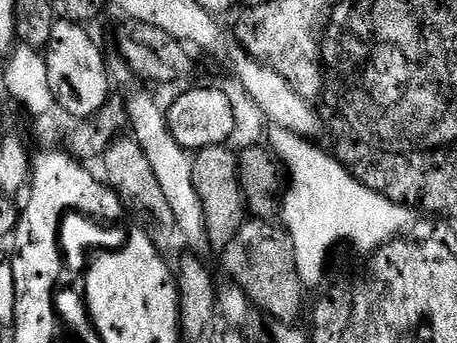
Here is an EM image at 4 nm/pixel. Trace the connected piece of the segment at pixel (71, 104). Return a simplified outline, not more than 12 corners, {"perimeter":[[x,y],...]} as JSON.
{"perimeter":[[57,18],[52,95],[76,121],[110,99],[108,59],[87,26]]}

